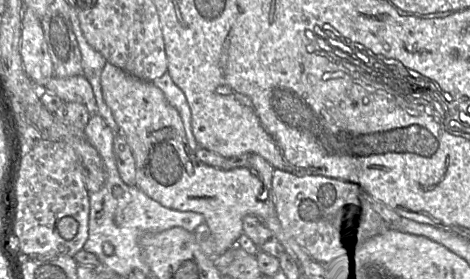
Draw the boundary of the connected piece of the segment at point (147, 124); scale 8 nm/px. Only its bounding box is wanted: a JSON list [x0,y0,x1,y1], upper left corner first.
[101,62,271,256]

